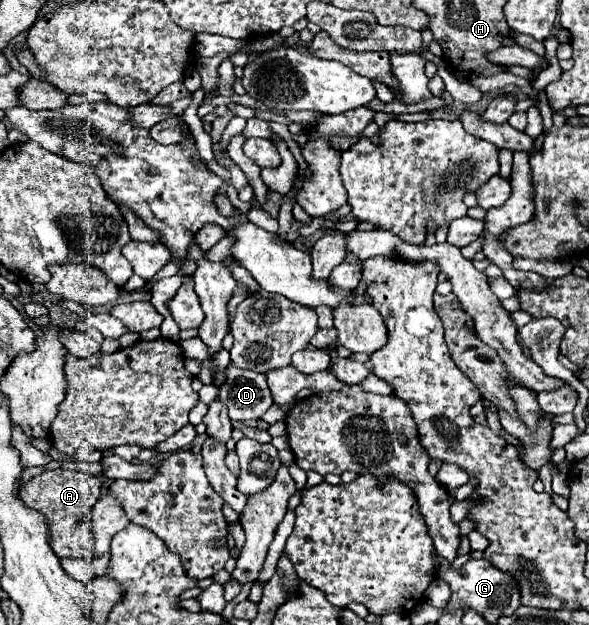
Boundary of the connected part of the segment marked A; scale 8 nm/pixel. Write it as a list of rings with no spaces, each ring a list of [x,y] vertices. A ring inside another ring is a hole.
[[[63,468],[45,470],[23,486],[23,500],[27,500],[27,506],[35,508],[47,516],[51,548],[59,558],[67,556],[67,558],[89,560],[89,556],[93,552],[91,508],[99,498],[101,498],[101,480],[97,476],[69,472]]]

